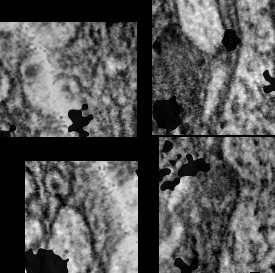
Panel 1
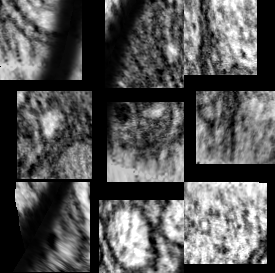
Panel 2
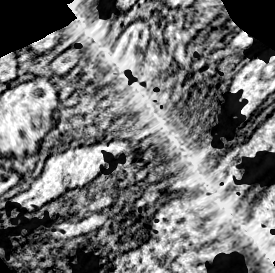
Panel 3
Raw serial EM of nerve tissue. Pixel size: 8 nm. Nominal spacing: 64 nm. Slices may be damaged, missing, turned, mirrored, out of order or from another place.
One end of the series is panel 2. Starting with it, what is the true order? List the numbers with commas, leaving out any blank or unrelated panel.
2, 3, 1

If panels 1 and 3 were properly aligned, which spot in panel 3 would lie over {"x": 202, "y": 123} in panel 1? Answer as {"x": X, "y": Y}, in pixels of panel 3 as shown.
{"x": 174, "y": 188}

